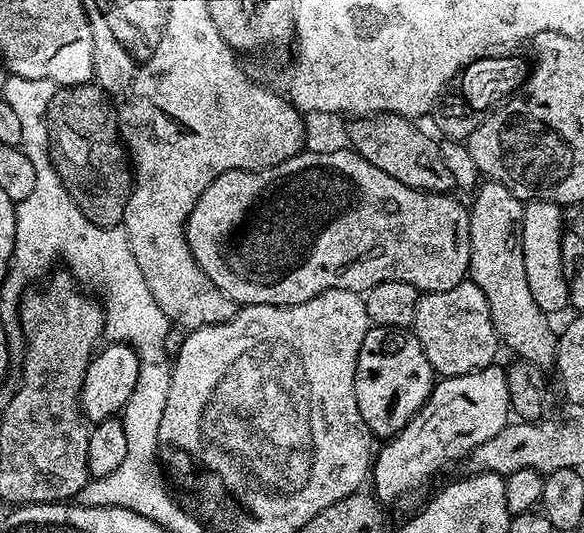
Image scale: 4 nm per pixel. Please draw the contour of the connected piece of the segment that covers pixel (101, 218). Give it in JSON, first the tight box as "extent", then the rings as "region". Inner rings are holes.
{"extent":[47,83,133,227],"region":[[[98,83],[56,88],[47,112],[51,163],[77,207],[97,227],[118,226],[133,184],[129,154],[121,140],[115,106]]]}

